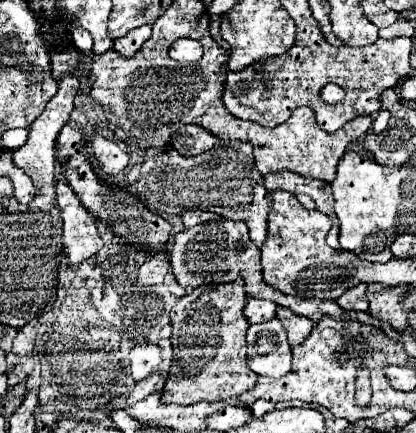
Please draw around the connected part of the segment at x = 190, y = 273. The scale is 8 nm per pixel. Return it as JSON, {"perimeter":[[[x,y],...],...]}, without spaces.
{"perimeter":[[[217,220],[217,222],[207,222],[207,224],[197,224],[193,228],[185,228],[179,234],[173,236],[171,244],[171,272],[175,274],[177,282],[193,290],[203,284],[223,284],[223,282],[235,282],[237,276],[243,276],[245,280],[245,292],[251,298],[265,298],[275,302],[277,306],[287,306],[295,314],[309,316],[311,320],[319,322],[319,316],[329,314],[333,318],[353,318],[353,312],[345,312],[339,308],[335,300],[301,300],[295,296],[285,296],[271,288],[263,276],[261,276],[261,250],[249,240],[249,230],[247,224],[235,222],[235,220]]]}

